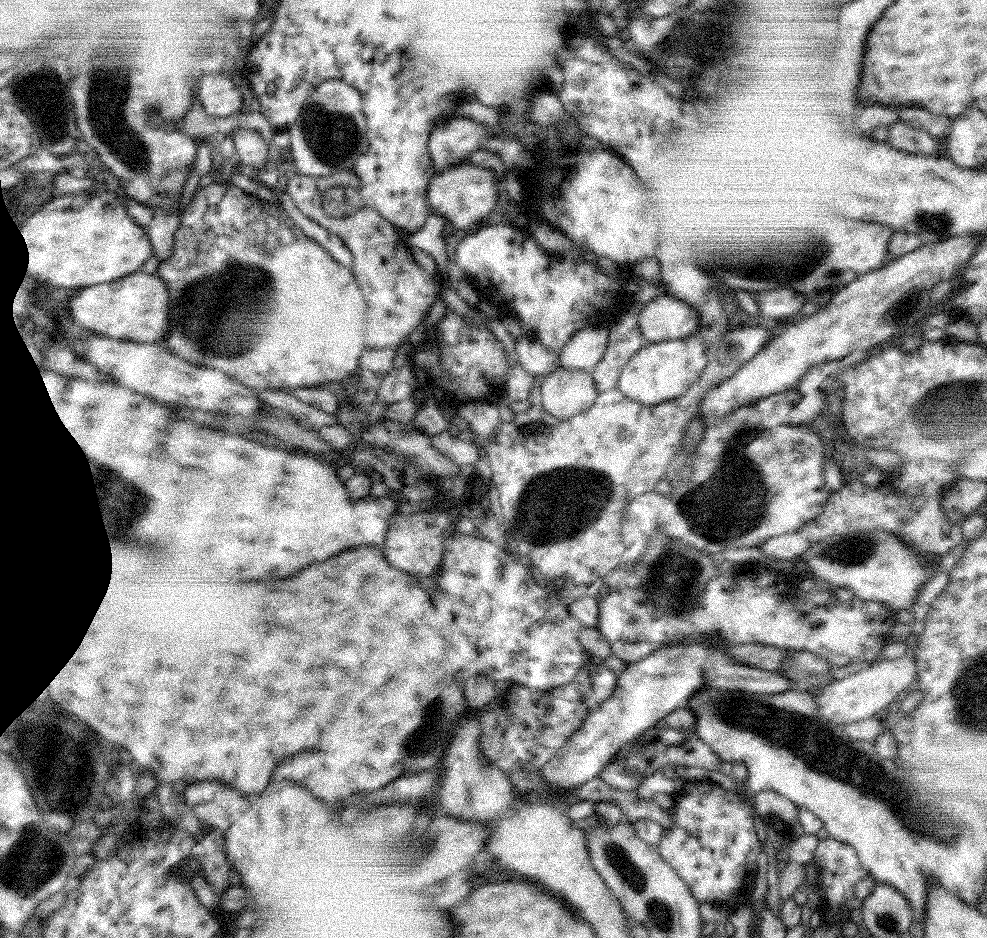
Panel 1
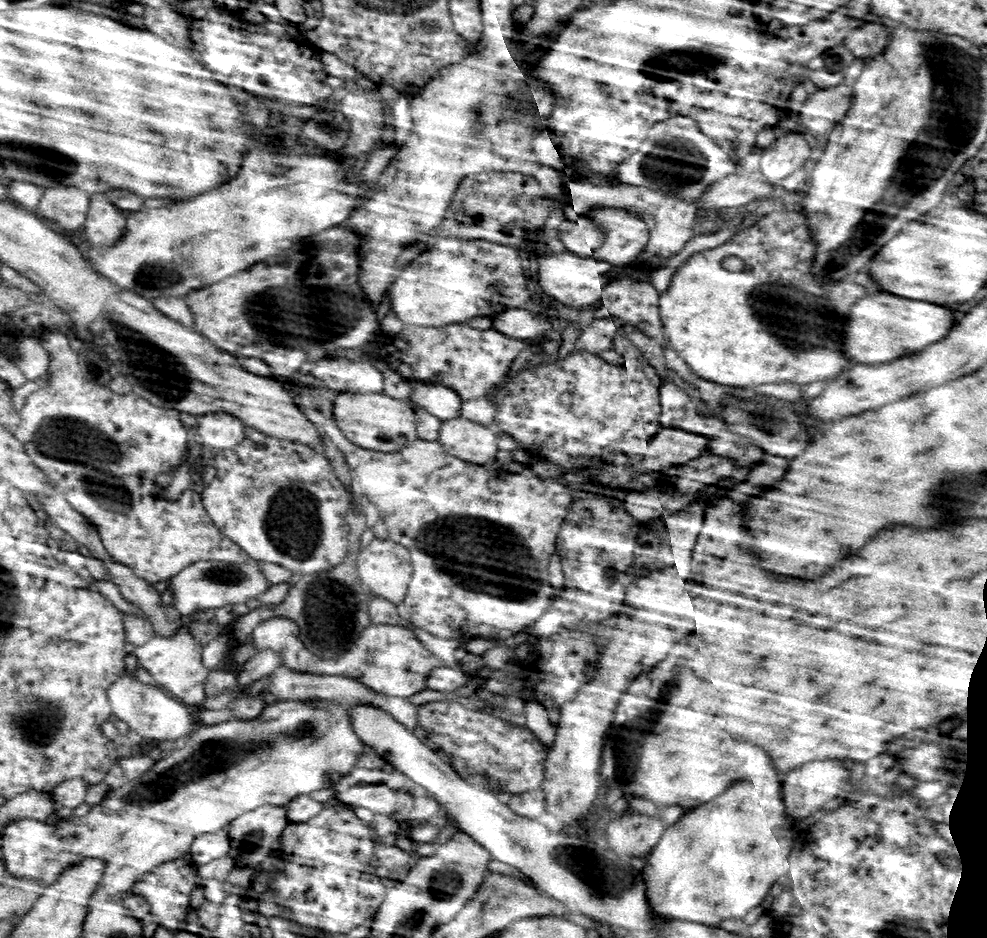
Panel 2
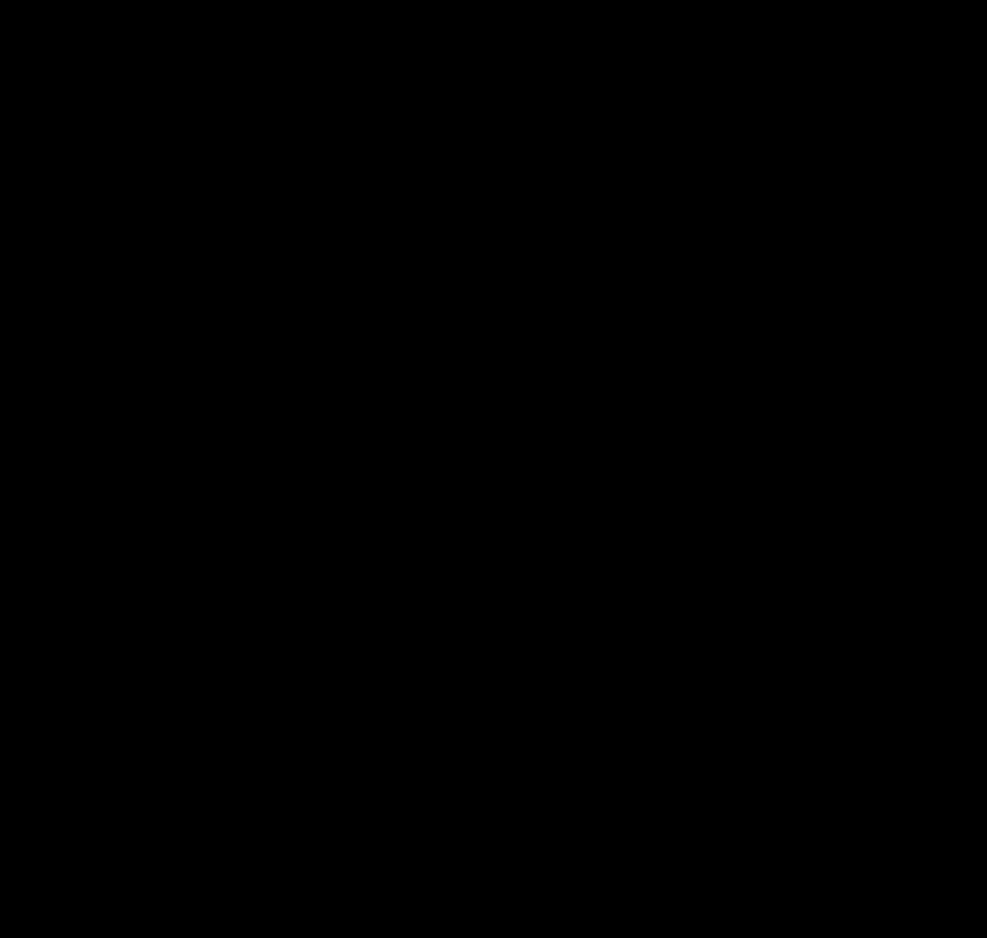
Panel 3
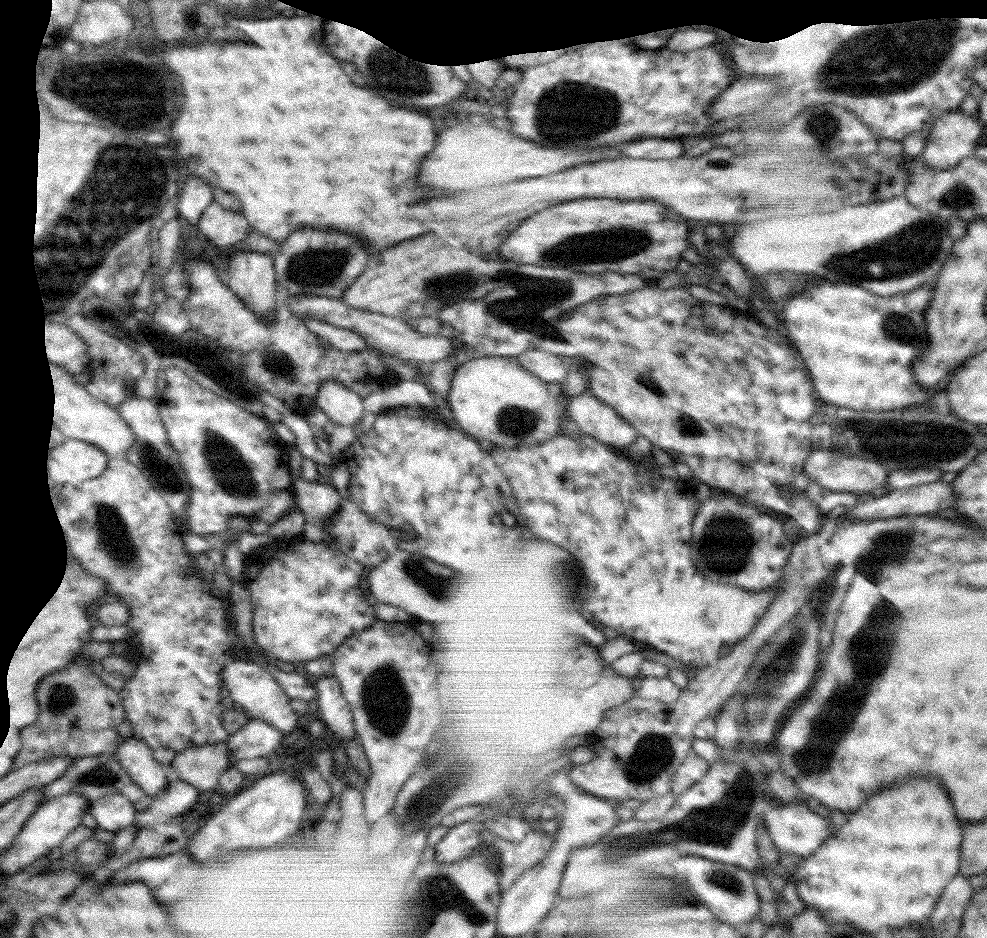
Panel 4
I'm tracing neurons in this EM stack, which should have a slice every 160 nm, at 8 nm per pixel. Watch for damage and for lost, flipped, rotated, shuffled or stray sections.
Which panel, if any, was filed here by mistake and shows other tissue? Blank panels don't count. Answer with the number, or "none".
none

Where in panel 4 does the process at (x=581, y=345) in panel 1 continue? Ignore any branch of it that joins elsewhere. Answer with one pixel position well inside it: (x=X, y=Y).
(x=546, y=365)

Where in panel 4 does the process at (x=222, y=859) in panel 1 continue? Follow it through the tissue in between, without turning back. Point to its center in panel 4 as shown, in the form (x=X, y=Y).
(x=983, y=844)

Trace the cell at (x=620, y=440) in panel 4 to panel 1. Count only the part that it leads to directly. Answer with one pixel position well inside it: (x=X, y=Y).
(x=563, y=394)

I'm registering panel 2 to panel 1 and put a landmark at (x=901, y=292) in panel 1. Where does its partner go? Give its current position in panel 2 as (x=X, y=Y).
(x=160, y=350)

